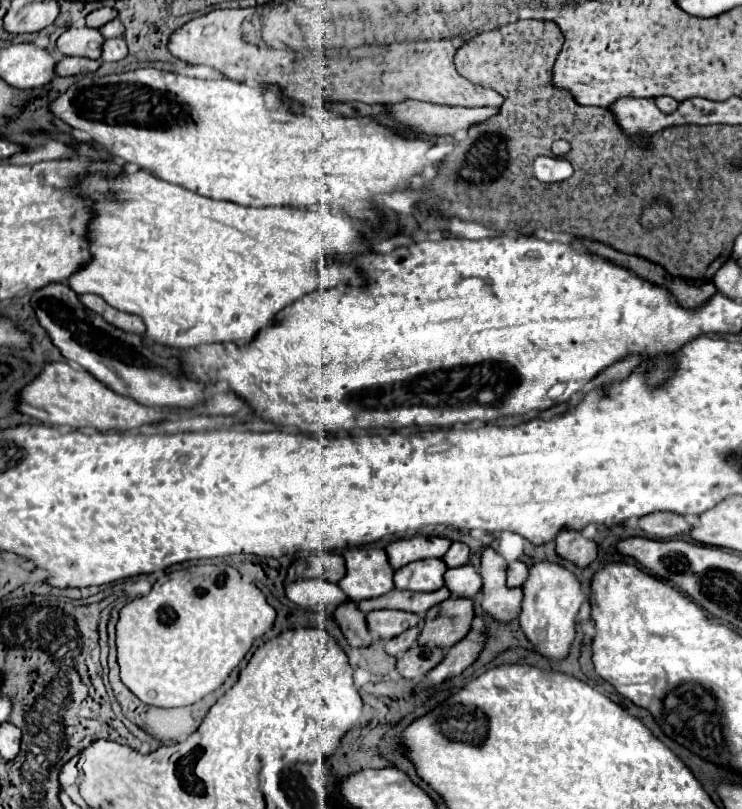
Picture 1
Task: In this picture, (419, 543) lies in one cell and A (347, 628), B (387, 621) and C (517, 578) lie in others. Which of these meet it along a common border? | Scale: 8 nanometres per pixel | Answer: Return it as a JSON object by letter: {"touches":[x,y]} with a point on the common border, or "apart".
{"A":"apart","B":"apart","C":"apart"}

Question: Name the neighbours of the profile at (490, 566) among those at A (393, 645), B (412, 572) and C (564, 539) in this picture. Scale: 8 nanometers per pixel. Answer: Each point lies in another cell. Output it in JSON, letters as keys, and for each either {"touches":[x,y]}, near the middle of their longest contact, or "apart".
{"A":"apart","B":"apart","C":"apart"}

